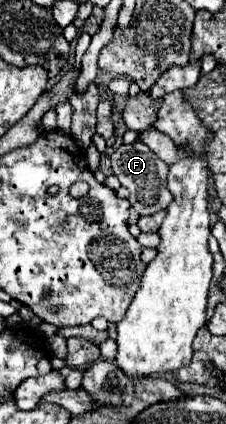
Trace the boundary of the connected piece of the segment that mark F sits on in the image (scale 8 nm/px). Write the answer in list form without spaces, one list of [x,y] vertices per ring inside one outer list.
[[[133,142],[133,144],[121,144],[115,154],[111,156],[111,164],[113,164],[113,172],[115,176],[119,178],[121,186],[125,186],[131,196],[129,196],[129,202],[131,202],[131,208],[145,216],[145,214],[155,214],[159,210],[165,210],[171,202],[173,202],[173,196],[167,188],[167,164],[161,162],[157,158],[157,154],[143,142]]]

